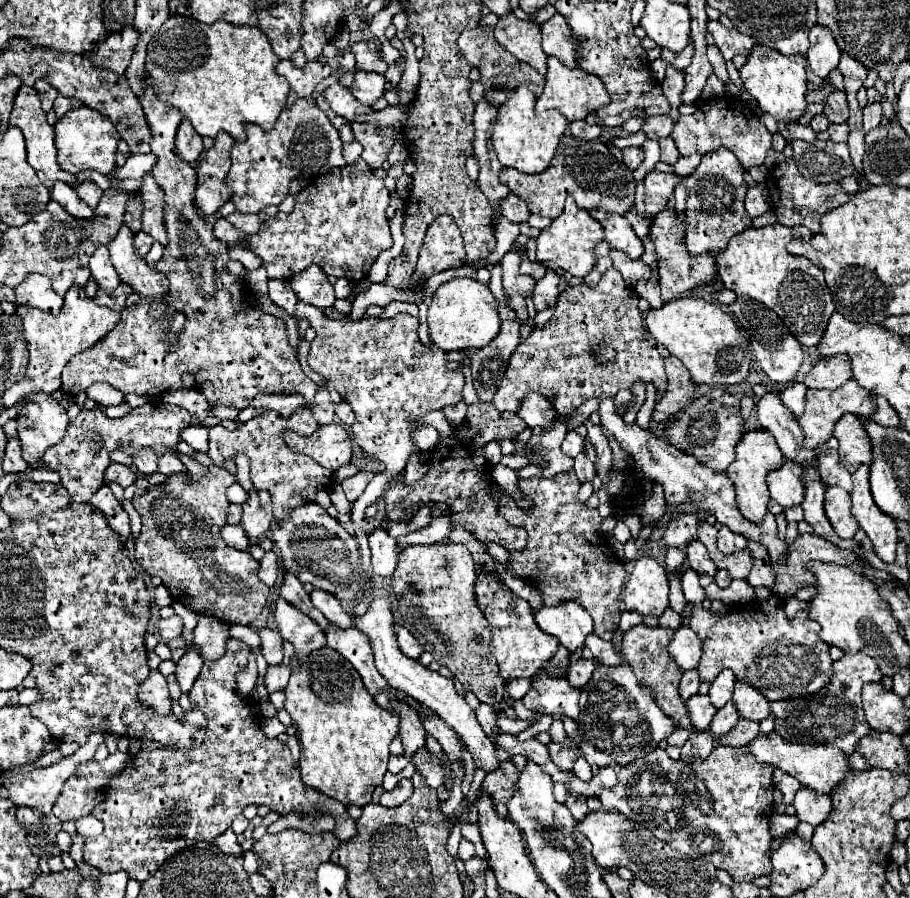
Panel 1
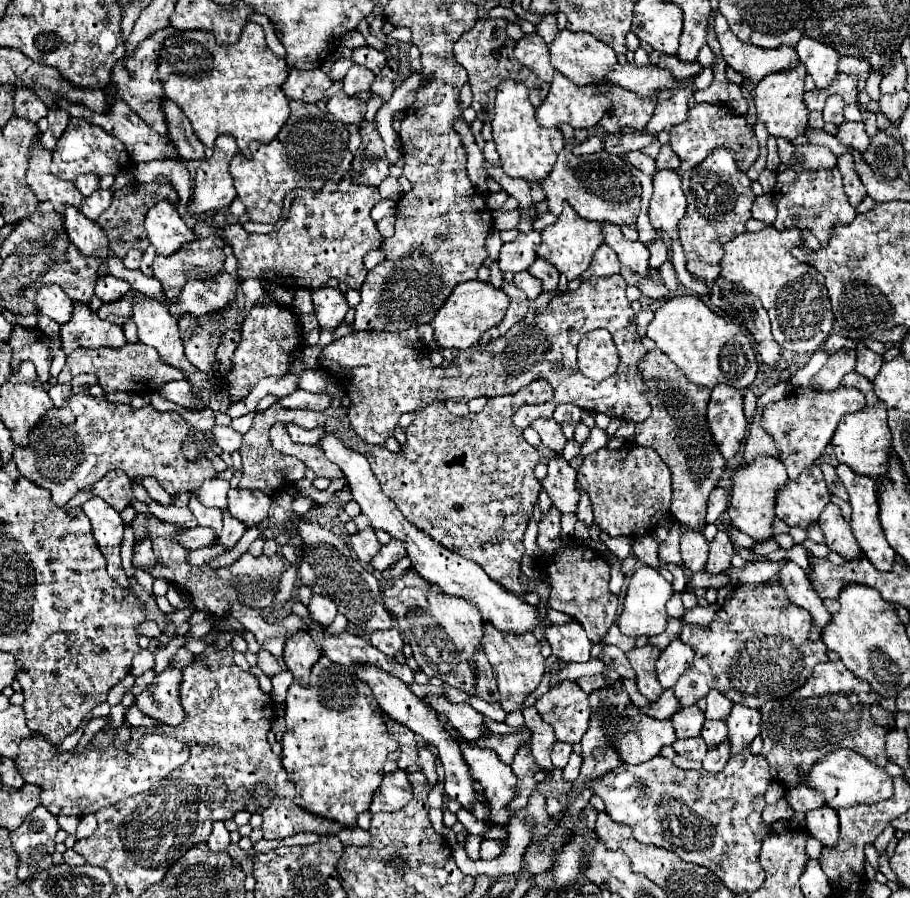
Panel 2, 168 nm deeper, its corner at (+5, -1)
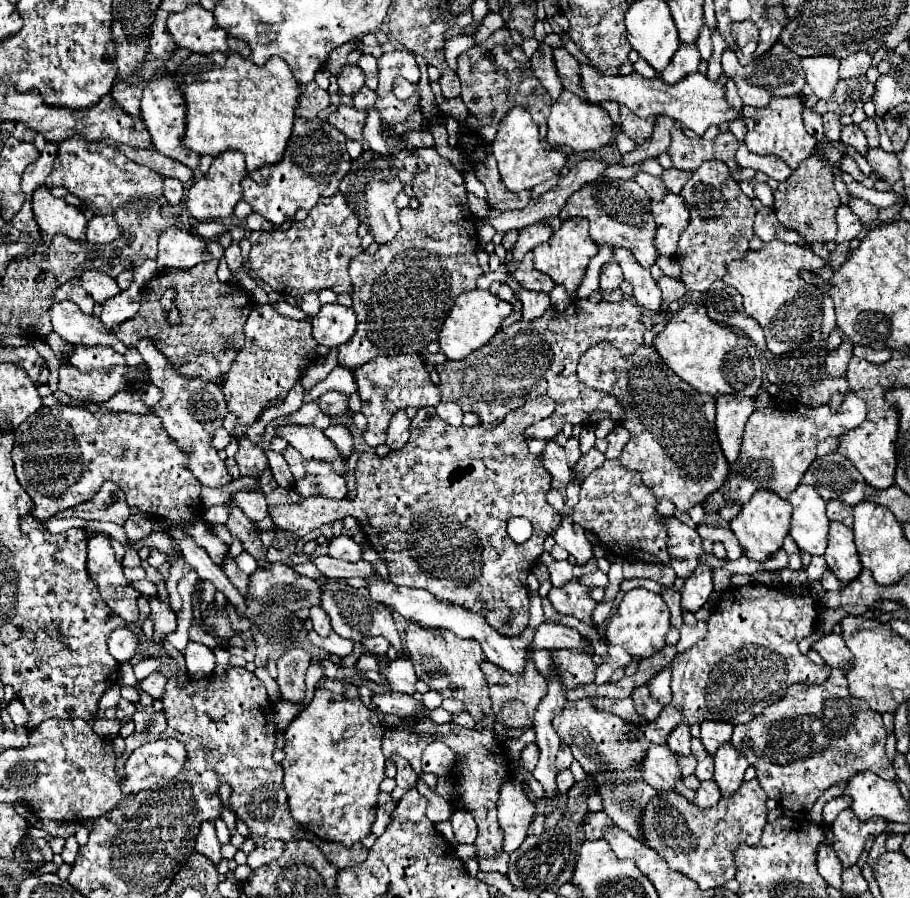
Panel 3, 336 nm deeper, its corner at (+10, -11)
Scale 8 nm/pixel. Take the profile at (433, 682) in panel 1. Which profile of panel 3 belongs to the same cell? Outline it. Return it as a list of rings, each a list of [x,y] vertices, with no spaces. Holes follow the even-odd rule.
[[[506,783],[498,799],[498,823],[504,831],[504,851],[516,851],[528,835],[528,827],[536,815],[534,803],[524,795],[520,783]]]

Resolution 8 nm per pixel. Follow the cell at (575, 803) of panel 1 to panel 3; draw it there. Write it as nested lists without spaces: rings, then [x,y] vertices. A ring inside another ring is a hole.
[[[600,811],[600,813],[590,813],[590,819],[588,819],[588,823],[584,825],[584,837],[586,839],[600,839],[602,835],[604,835],[604,829],[608,829],[608,827],[612,827],[614,823],[612,823],[612,819],[604,813],[604,811]]]

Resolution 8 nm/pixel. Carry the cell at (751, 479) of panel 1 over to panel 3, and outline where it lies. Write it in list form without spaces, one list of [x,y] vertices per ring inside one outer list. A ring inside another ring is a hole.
[[[764,489],[754,493],[750,503],[742,505],[740,515],[730,521],[730,529],[738,537],[742,549],[744,549],[744,555],[748,559],[766,563],[776,551],[780,551],[782,549],[782,541],[788,535],[790,513],[792,513],[792,505],[786,499],[778,497],[776,493],[770,493],[770,491],[764,491]]]

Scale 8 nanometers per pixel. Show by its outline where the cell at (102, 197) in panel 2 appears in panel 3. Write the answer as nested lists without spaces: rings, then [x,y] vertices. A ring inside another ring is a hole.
[[[96,215],[88,223],[86,237],[90,243],[112,243],[122,237],[122,227],[110,215]]]

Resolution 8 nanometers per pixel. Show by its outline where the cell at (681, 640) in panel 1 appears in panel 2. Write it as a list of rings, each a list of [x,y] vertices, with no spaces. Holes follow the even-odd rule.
[[[679,637],[673,639],[657,659],[657,679],[663,689],[669,689],[677,683],[677,679],[691,667],[695,651],[683,643]]]

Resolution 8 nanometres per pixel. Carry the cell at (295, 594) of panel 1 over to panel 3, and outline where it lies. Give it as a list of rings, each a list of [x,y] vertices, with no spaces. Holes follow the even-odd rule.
[[[398,657],[394,659],[386,671],[382,671],[382,675],[388,677],[390,681],[390,687],[392,689],[398,689],[400,693],[416,693],[416,671],[414,671],[414,665],[408,657]]]

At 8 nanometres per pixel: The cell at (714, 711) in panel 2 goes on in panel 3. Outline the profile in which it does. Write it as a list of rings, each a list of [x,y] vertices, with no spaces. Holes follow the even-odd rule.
[[[704,721],[700,727],[702,727],[702,735],[700,735],[702,745],[710,755],[714,755],[720,749],[720,745],[730,741],[734,729],[734,725],[726,725],[720,721]]]

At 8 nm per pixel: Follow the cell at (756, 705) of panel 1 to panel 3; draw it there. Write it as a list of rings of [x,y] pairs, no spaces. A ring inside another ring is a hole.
[[[722,745],[722,749],[718,749],[718,753],[714,755],[714,765],[714,781],[720,787],[722,797],[734,795],[734,791],[744,781],[744,773],[748,769],[746,759],[732,745]]]

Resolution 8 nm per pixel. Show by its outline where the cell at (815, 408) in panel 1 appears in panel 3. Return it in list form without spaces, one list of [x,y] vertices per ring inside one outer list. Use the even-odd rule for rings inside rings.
[[[852,393],[846,395],[842,407],[836,413],[828,405],[810,409],[806,405],[798,405],[798,401],[772,403],[770,407],[756,409],[746,423],[740,457],[730,463],[724,485],[702,501],[704,511],[718,513],[726,503],[744,505],[758,489],[768,489],[788,499],[788,495],[798,487],[802,473],[816,459],[816,445],[826,437],[840,437],[846,431],[856,429],[864,419],[866,403]]]

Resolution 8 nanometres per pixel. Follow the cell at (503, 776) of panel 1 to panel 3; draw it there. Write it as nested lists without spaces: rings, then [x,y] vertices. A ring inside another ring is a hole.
[[[530,743],[530,745],[522,751],[520,759],[522,759],[522,765],[524,765],[528,771],[532,771],[532,769],[536,767],[536,761],[538,761],[538,745],[536,745],[536,743]]]

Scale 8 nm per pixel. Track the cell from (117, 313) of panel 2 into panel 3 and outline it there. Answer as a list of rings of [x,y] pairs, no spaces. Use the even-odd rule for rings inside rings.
[[[216,261],[196,265],[194,269],[162,269],[154,281],[142,287],[142,307],[134,321],[112,329],[114,335],[126,345],[136,347],[140,339],[150,339],[168,361],[182,373],[182,377],[198,377],[210,383],[222,383],[230,371],[236,355],[244,347],[244,323],[252,311],[252,297],[238,283],[220,283],[216,277]],[[166,289],[176,289],[176,307],[180,311],[180,323],[168,323],[166,313],[160,307],[160,297]]]

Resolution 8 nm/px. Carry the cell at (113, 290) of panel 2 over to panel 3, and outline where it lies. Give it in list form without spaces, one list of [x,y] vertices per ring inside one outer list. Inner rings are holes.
[[[132,283],[128,291],[122,291],[118,297],[112,297],[102,305],[102,323],[112,329],[132,317],[136,317],[140,309],[140,285]]]

